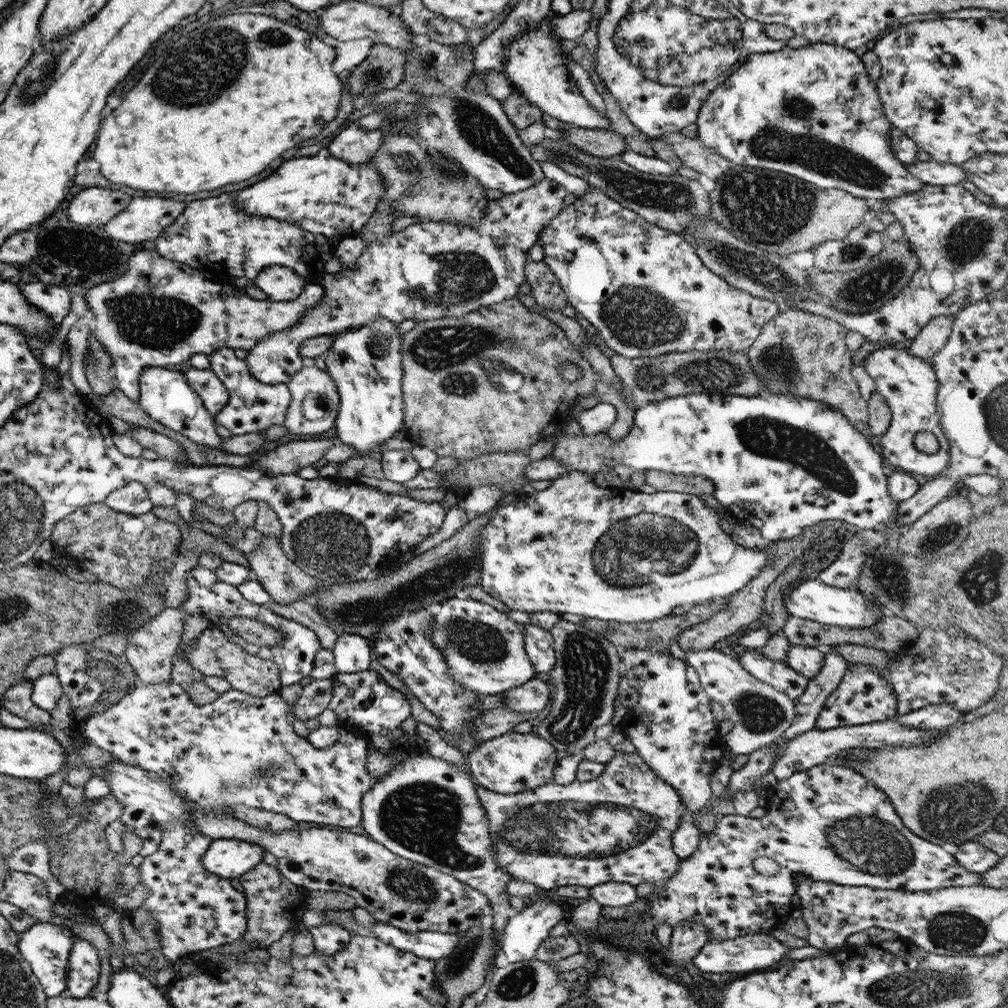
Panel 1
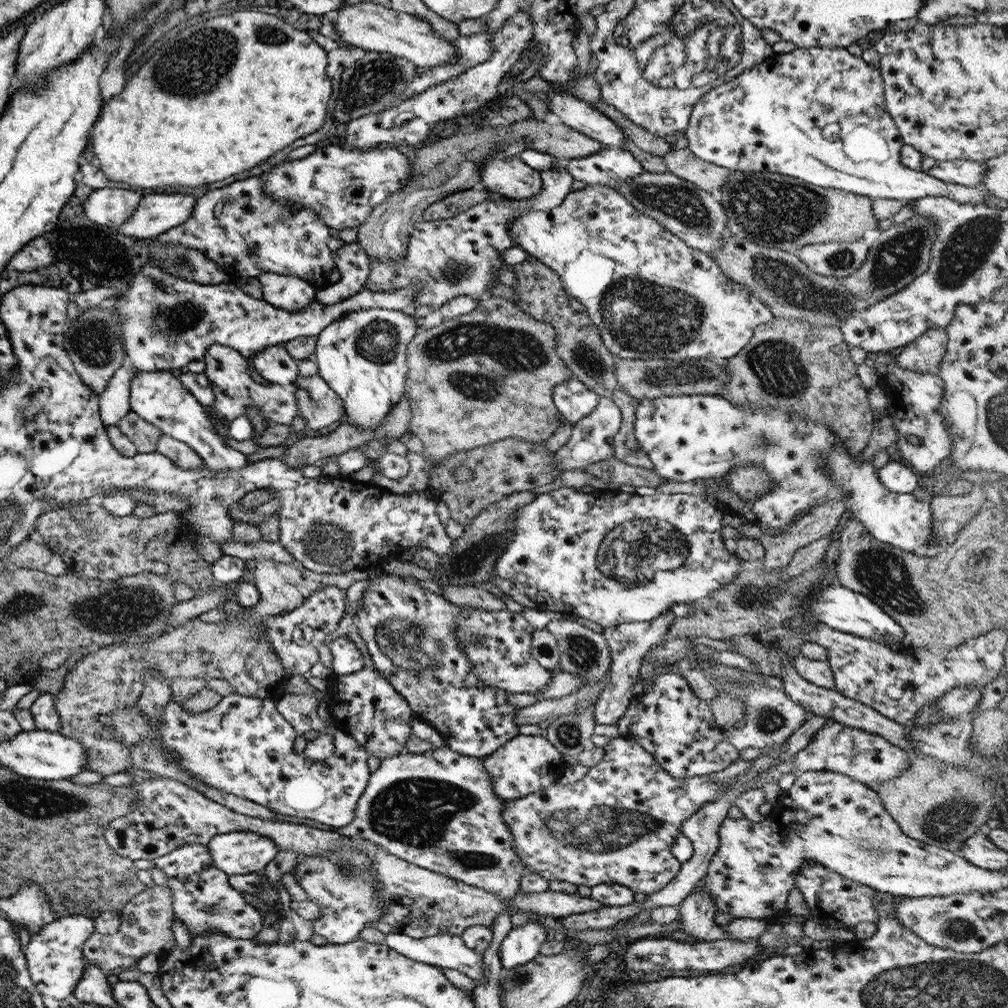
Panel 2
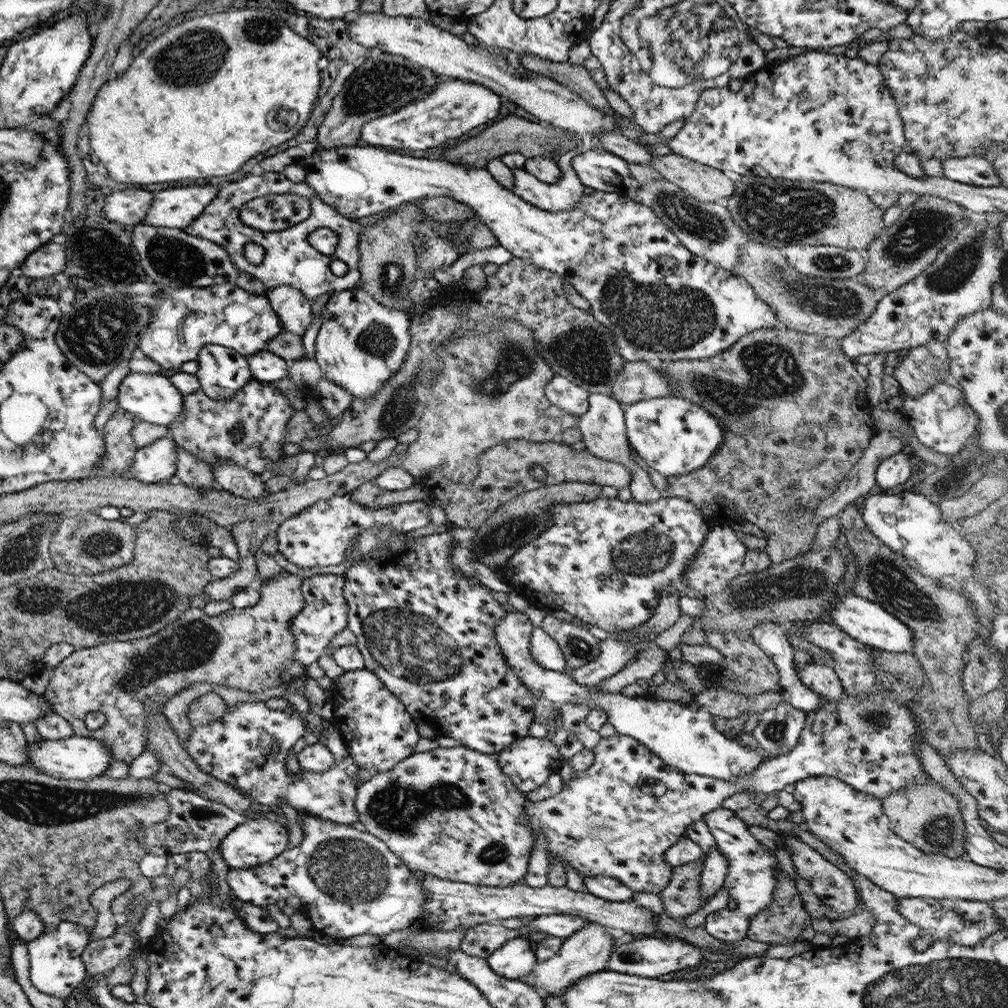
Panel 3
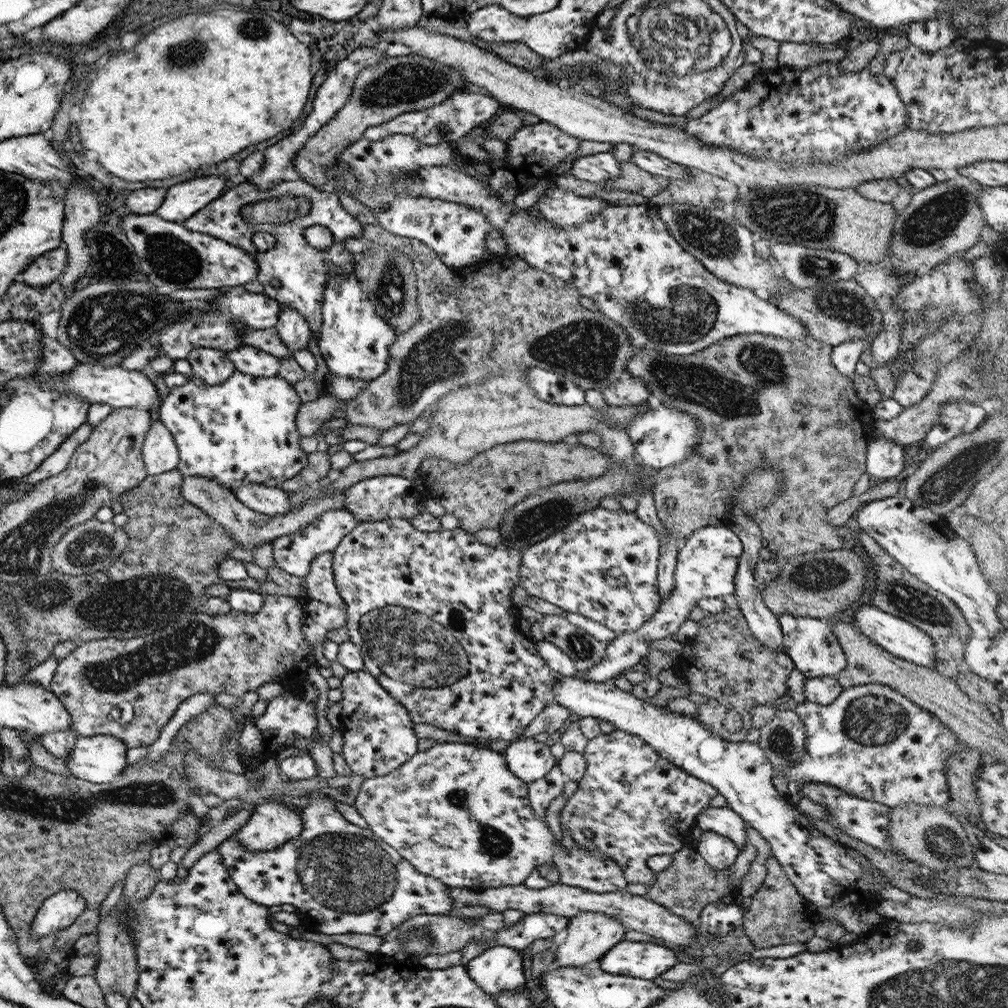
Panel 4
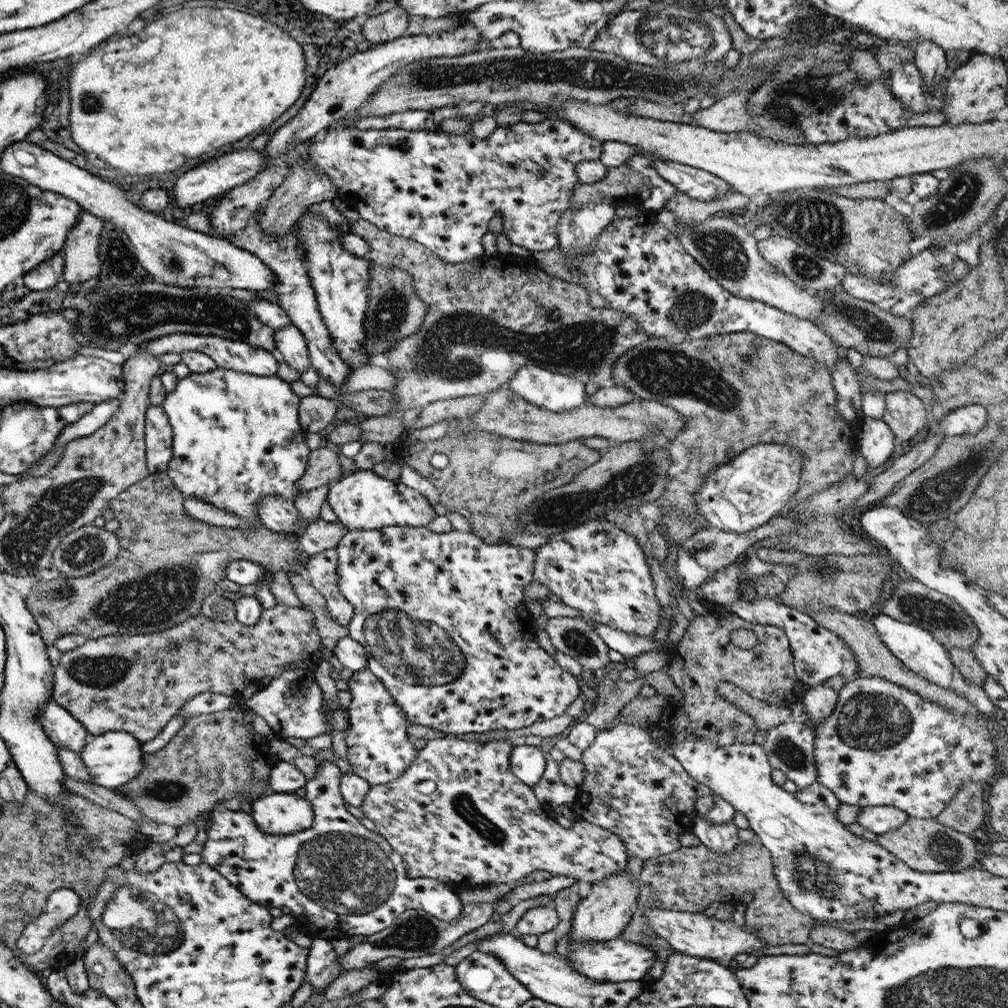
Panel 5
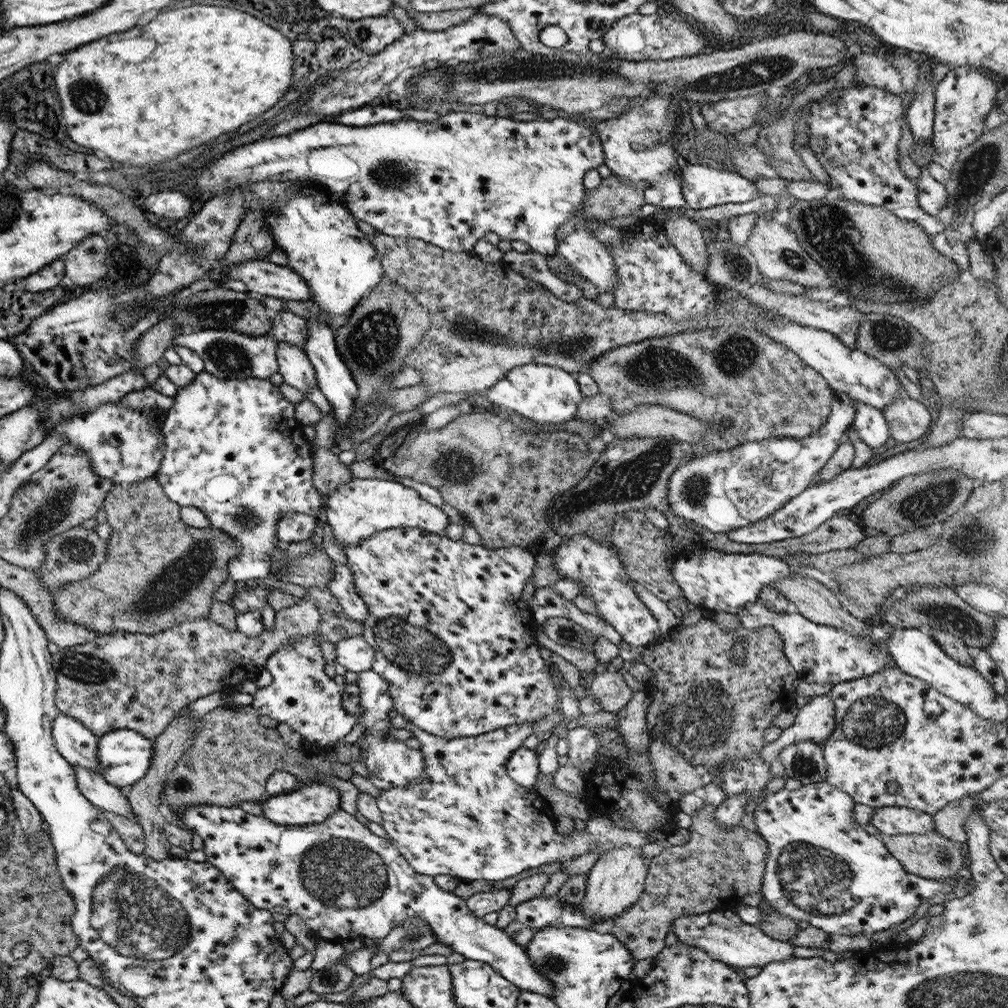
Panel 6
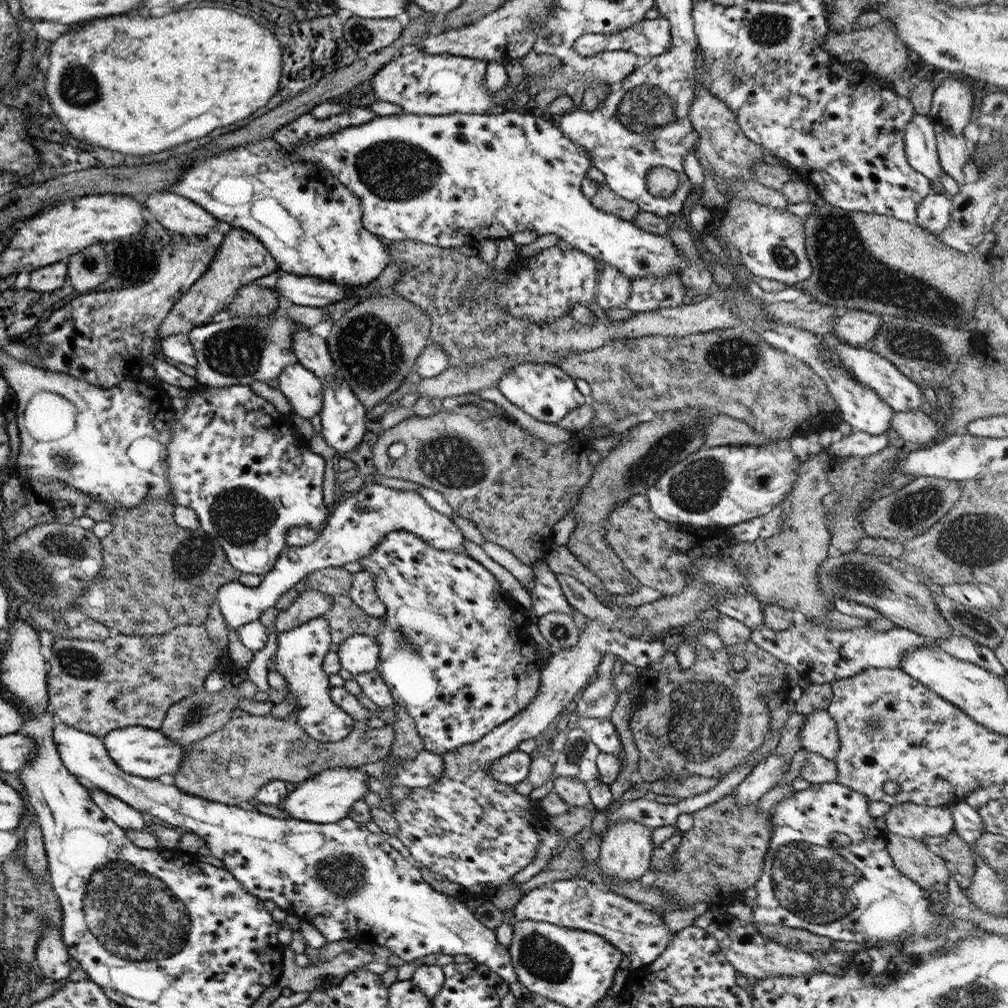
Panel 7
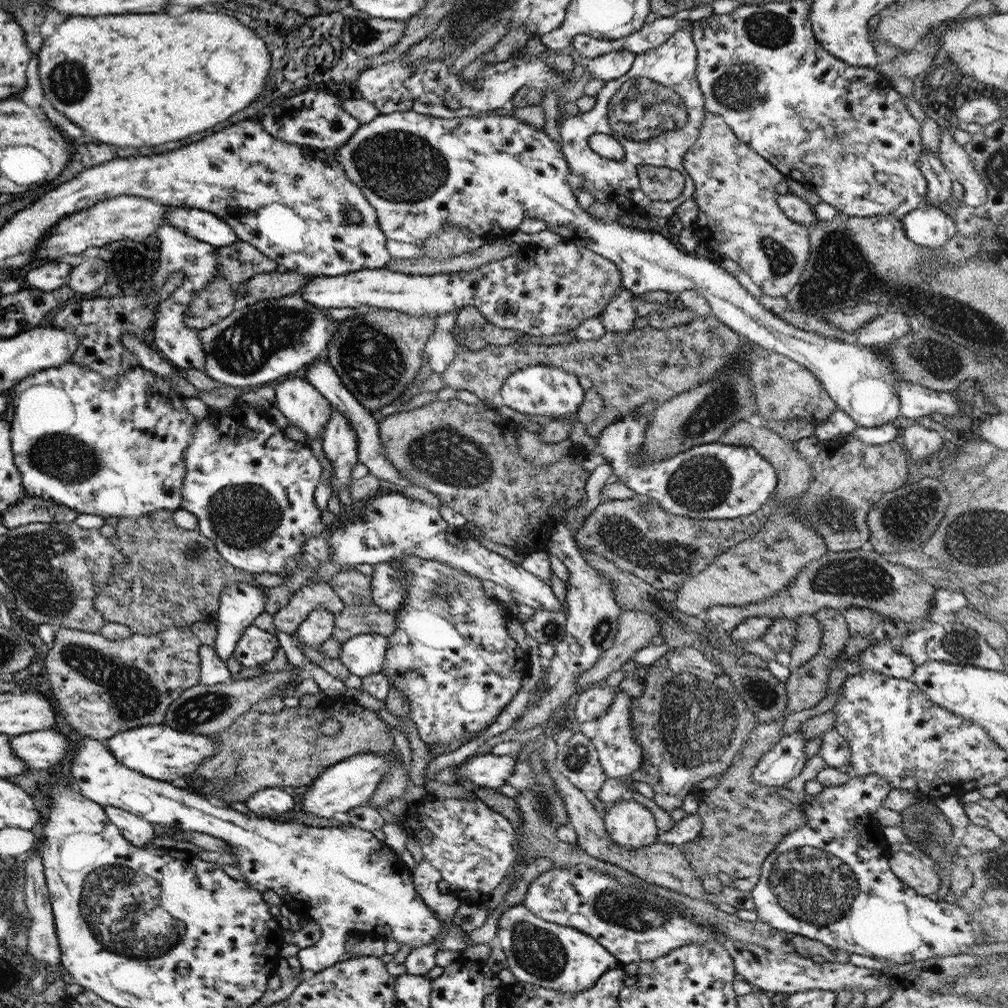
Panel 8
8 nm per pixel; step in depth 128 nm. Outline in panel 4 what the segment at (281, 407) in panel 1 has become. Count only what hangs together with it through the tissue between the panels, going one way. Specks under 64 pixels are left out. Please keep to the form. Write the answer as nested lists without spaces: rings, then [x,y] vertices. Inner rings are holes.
[[[194,348],[185,359],[191,365],[191,375],[206,386],[222,384],[236,371],[231,359],[216,348]]]

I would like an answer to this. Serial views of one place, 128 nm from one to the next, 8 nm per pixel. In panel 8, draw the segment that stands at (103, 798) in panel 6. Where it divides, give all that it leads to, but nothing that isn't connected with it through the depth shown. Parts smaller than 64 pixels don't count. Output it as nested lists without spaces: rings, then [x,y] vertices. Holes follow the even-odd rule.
[[[102,806],[109,822],[117,827],[126,841],[137,847],[154,846],[151,841],[154,838],[153,827],[150,822],[135,816],[119,807]],[[147,843],[151,843],[151,845]]]

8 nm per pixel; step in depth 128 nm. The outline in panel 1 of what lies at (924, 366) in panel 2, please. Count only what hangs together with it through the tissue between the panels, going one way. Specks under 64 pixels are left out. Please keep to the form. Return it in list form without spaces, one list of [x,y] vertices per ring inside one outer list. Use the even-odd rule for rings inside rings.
[[[937,316],[921,327],[921,330],[912,338],[907,353],[926,360],[939,351],[947,342],[949,332],[953,326],[953,317]]]

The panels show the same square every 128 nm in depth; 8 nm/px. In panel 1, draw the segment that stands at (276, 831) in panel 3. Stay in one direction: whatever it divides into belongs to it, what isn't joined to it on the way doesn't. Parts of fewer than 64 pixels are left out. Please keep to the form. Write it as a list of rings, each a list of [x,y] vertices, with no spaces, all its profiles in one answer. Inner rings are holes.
[[[235,838],[211,840],[201,857],[201,867],[218,880],[238,878],[261,864],[264,851],[259,844]]]

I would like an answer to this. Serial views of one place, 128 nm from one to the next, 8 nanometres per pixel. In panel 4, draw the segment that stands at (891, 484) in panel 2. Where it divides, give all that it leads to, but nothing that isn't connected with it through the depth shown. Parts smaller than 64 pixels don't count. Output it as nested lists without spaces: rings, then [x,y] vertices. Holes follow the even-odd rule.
[[[872,436],[869,444],[865,446],[865,470],[872,480],[889,480],[889,478],[897,479],[899,472],[903,470],[903,462],[906,451],[902,446]]]

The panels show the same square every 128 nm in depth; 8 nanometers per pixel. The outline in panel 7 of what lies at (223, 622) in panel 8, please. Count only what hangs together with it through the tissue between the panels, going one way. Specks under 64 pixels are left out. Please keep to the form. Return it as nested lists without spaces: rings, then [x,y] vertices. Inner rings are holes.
[[[374,482],[370,486],[361,485],[359,490],[343,495],[331,505],[325,527],[315,541],[304,547],[286,544],[275,559],[273,568],[261,576],[258,586],[247,587],[239,582],[229,582],[218,588],[216,601],[225,624],[238,630],[243,624],[259,619],[265,610],[277,603],[281,595],[309,573],[327,566],[340,567],[369,555],[377,547],[377,541],[393,530],[409,531],[435,549],[465,552],[465,538],[451,517],[429,507],[419,493],[396,490]]]

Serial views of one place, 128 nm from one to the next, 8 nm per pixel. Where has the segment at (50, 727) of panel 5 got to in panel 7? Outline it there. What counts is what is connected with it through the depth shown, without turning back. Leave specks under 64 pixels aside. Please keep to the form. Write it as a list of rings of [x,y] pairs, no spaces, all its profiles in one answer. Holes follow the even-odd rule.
[[[57,722],[52,731],[61,764],[77,782],[86,789],[101,789],[127,803],[141,814],[149,813],[152,818],[169,828],[201,836],[209,854],[217,858],[227,873],[259,900],[271,900],[275,906],[295,915],[299,920],[314,926],[325,938],[325,945],[335,940],[352,938],[357,944],[385,946],[402,962],[411,961],[427,954],[464,954],[471,961],[483,964],[511,983],[517,982],[517,975],[511,965],[507,947],[495,939],[494,930],[485,927],[475,919],[471,909],[455,897],[434,890],[419,875],[409,859],[401,857],[397,850],[385,840],[383,834],[367,830],[362,823],[345,816],[337,822],[317,824],[307,820],[279,819],[252,810],[249,806],[227,806],[219,802],[204,800],[177,790],[175,785],[165,785],[157,779],[139,778],[125,774],[107,756],[102,740],[84,731]]]

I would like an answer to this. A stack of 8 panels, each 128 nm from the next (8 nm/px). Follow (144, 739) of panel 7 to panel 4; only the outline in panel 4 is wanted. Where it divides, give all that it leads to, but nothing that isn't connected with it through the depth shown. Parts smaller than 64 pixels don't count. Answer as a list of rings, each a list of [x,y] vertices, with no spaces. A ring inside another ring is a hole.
[[[106,735],[78,737],[63,763],[79,780],[106,783],[123,771],[127,752],[125,744],[117,738]]]

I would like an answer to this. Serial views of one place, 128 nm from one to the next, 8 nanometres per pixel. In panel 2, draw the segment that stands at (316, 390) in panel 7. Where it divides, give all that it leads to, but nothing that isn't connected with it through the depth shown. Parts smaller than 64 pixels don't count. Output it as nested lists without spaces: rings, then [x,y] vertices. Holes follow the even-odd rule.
[[[261,272],[259,276],[256,276],[256,279],[261,285],[262,299],[279,309],[297,311],[313,301],[314,288],[299,277]]]

